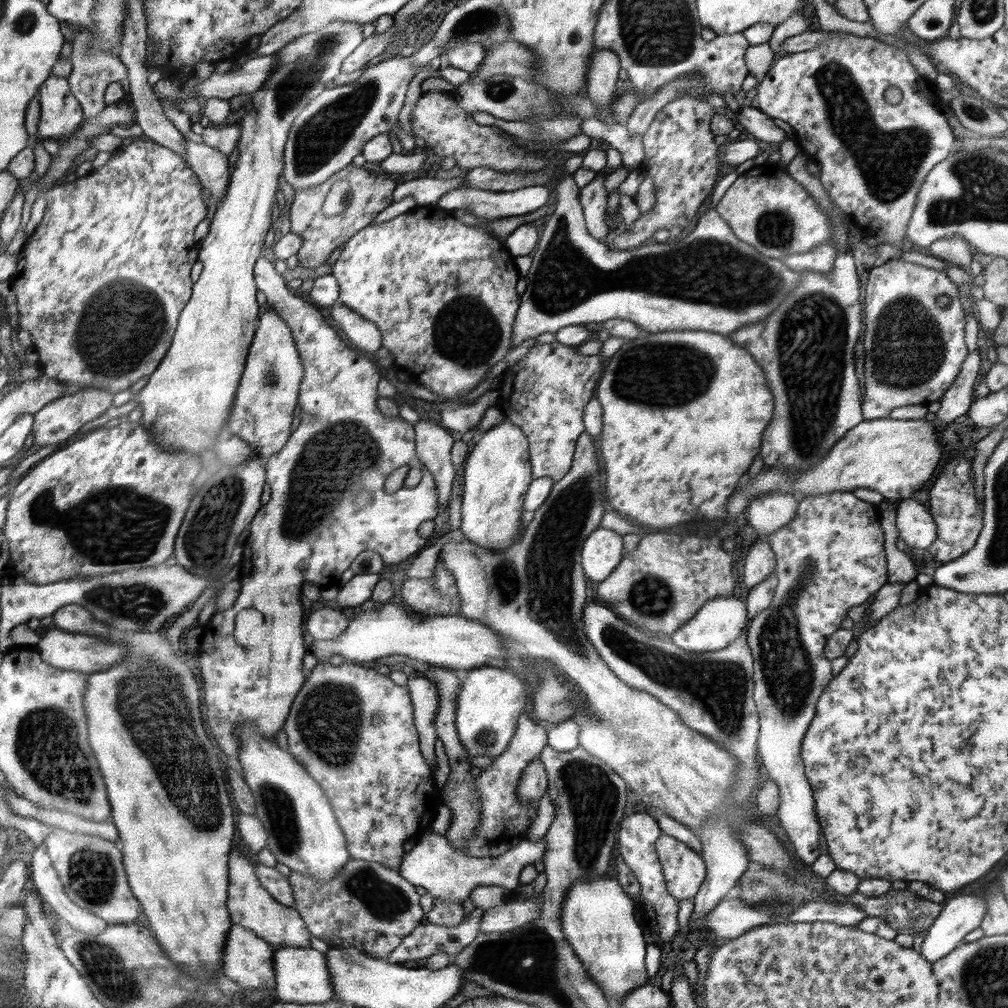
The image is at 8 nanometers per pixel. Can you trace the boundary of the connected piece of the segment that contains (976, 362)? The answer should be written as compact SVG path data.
M981 350L968 353L958 377L941 399L941 407L935 414L936 423L942 428L951 429L955 419L962 414L967 414L970 409L970 403L974 400L973 389L979 377L982 357Z

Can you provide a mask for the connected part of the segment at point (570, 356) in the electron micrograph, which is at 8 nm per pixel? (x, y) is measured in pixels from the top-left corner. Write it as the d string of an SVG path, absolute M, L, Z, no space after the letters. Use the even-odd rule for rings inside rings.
M557 340L550 344L537 343L525 358L504 372L498 386L501 396L496 406L501 408L506 420L520 428L528 440L532 478L548 477L556 483L570 470L576 439L584 431L584 407L595 397L602 372L601 356L578 355L578 346L566 346Z

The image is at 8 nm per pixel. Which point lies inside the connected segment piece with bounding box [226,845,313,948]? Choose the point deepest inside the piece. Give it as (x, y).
(249, 905)

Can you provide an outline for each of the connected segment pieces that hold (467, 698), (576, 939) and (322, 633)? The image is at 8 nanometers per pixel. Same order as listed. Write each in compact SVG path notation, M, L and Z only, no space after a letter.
M482 666L462 674L460 691L456 697L454 726L468 755L488 756L493 759L504 753L516 731L518 717L524 712L525 705L524 682L505 669Z
M594 880L568 886L567 900L562 908L562 933L591 979L607 997L622 1006L626 994L647 984L645 967L646 945L644 929L635 916L630 895L622 889L621 881Z
M324 607L312 610L304 620L305 631L316 640L333 640L348 625L351 612Z

